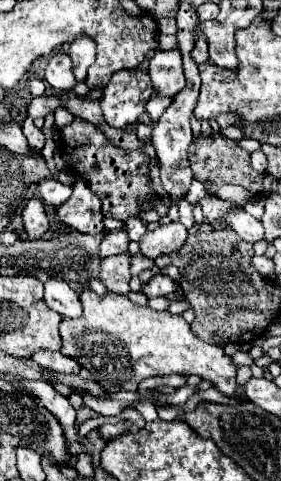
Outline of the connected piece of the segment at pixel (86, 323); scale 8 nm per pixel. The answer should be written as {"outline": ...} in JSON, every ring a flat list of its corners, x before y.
{"outline":[[81,290,79,292,81,304,83,304,83,316,77,320,63,318,61,322,61,338,63,348,61,352,79,360,83,368,91,372,91,378,99,380,99,384,109,392,129,390,135,392,139,382,149,376,169,376,169,374,181,374,181,376,201,376,201,380,211,382,223,396,237,396,237,366,233,364,231,356,225,354,223,346,207,344,201,338,197,338,191,330,191,326,183,320,183,316,175,316,171,312,155,312,149,306,137,306,127,296,107,292,105,296,95,294,93,290]]}

